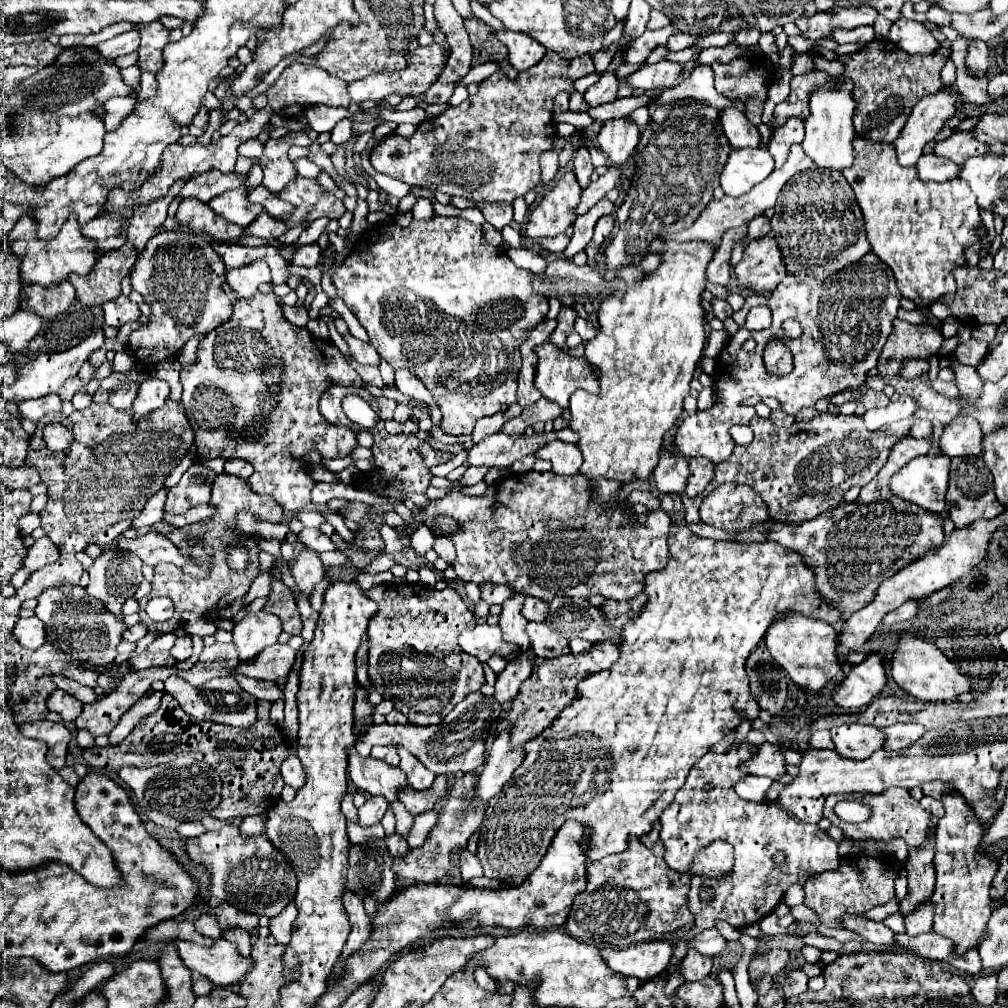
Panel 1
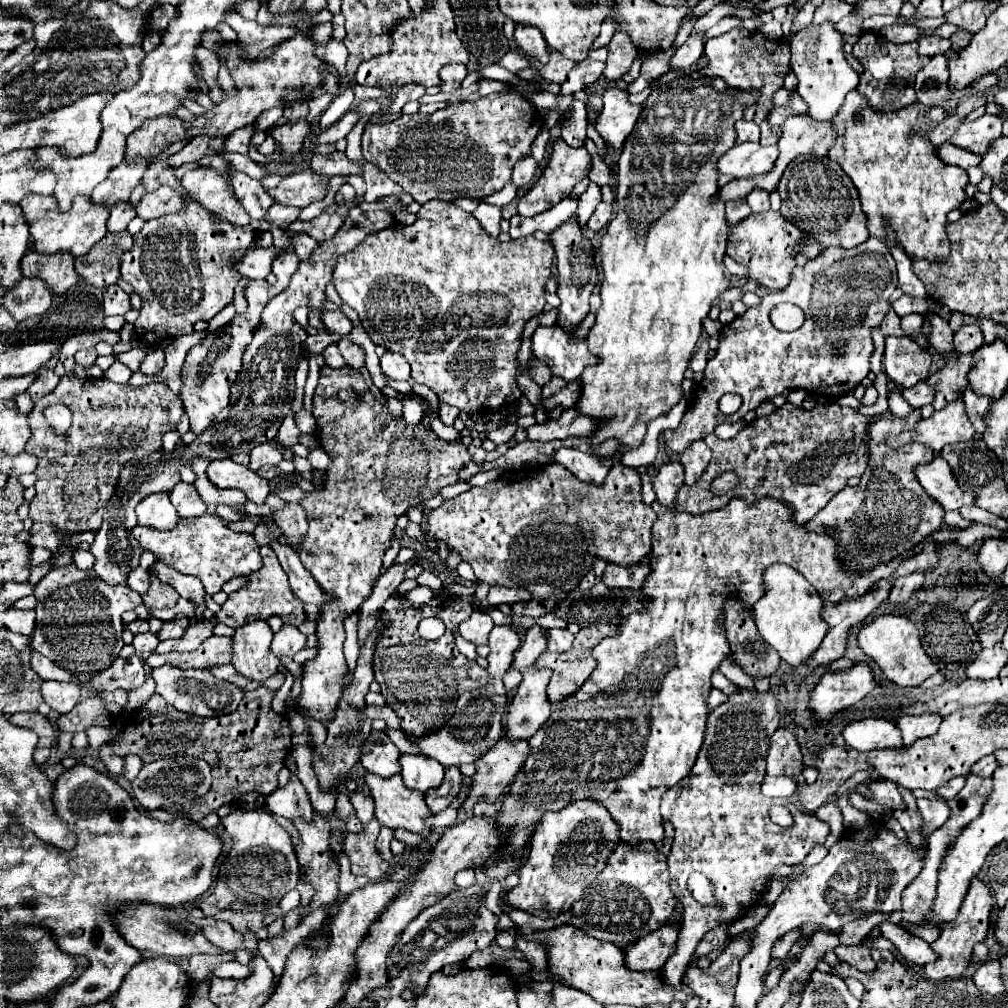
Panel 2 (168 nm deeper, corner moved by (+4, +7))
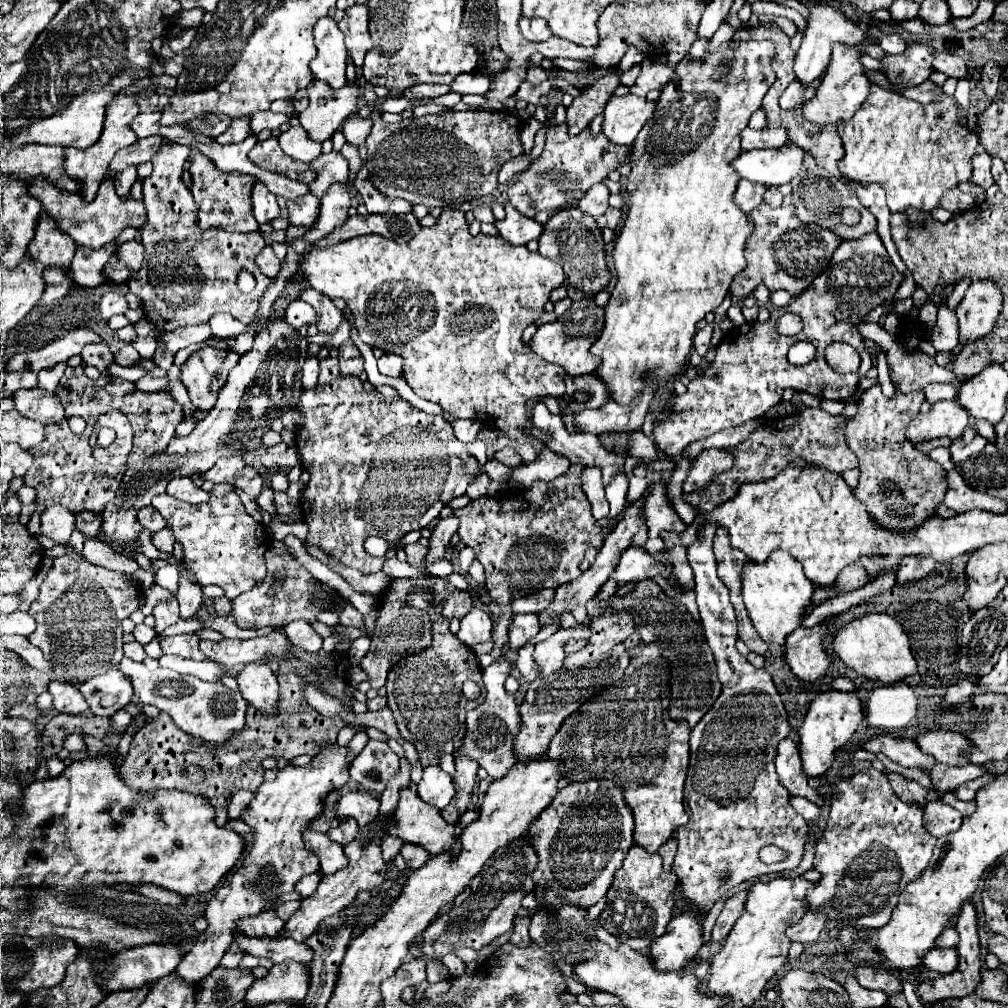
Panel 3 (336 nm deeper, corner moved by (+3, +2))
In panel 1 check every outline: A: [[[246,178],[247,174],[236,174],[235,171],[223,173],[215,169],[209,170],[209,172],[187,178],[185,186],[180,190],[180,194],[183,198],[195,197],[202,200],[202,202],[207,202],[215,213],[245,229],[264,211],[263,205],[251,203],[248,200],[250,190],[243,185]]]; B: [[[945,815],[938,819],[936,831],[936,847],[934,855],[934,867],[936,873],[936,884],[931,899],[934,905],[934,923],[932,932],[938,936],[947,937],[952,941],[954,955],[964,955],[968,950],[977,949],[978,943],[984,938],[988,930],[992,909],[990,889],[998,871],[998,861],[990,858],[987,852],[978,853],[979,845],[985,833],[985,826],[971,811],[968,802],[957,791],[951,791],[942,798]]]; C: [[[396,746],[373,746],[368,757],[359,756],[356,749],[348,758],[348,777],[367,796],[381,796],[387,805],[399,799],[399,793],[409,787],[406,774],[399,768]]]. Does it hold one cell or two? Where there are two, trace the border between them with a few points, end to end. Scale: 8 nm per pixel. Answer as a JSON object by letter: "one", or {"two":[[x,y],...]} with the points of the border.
{"A":{"two":[[242,185],[225,190],[207,202]]},"B":"one","C":{"two":[[368,756],[375,757],[388,765],[397,767]]}}

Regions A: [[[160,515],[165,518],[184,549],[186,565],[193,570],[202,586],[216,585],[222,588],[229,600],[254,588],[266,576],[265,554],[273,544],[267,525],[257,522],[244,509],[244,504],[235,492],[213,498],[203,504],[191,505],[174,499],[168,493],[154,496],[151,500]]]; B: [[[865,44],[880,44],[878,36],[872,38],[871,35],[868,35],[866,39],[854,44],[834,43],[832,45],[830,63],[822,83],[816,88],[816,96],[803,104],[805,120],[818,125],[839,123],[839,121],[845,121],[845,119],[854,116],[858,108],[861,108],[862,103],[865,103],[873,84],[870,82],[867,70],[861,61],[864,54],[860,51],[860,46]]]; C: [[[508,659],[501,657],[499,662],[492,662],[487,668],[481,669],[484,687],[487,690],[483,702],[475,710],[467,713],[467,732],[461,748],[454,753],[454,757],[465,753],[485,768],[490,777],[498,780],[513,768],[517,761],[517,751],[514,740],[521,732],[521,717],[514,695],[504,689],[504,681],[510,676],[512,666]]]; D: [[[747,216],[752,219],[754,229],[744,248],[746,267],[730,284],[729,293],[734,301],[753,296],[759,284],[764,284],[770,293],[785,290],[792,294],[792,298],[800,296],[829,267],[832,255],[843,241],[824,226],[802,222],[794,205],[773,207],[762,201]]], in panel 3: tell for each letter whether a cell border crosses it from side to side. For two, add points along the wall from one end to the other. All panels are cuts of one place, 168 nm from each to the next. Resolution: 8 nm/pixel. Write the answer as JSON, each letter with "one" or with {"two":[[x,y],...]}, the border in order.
{"A":"one","B":"one","C":"one","D":"one"}

